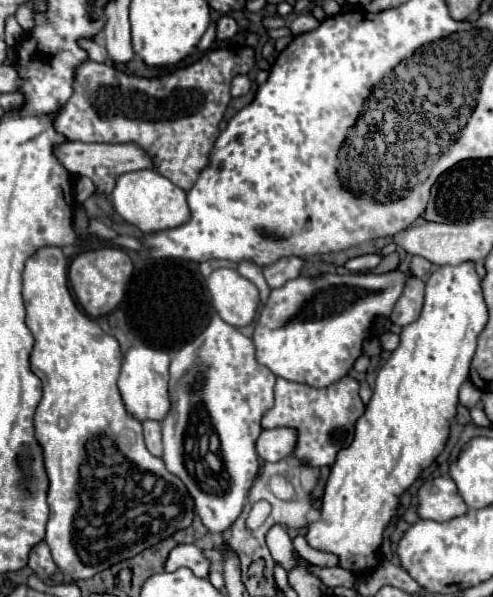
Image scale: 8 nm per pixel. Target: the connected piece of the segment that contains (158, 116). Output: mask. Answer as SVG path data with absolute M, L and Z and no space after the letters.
M252 47L208 51L200 61L158 79L126 75L110 63L84 61L76 73L74 95L56 115L54 127L70 141L136 143L154 157L154 171L190 191L208 165L210 151L220 135L218 125L232 99L232 77L248 73L254 65Z

